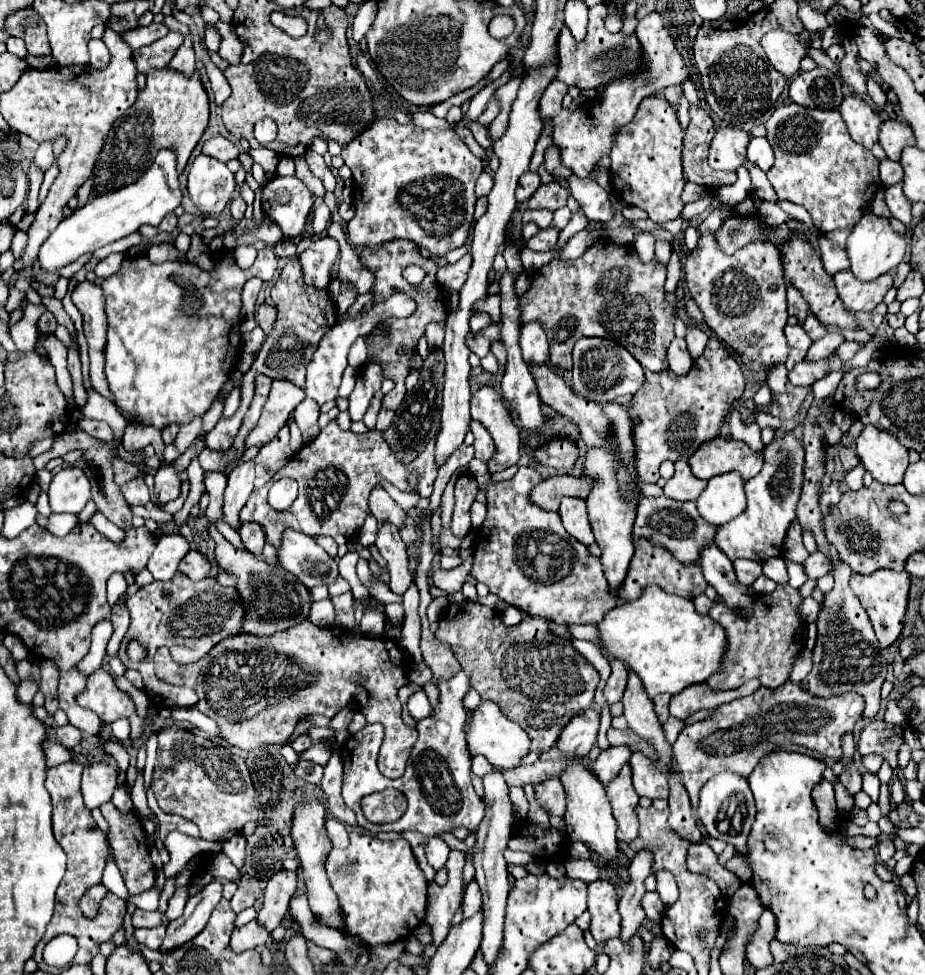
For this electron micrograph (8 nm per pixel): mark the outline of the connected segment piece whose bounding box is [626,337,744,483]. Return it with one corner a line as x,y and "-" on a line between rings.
710,337
708,339
708,343
706,343
706,349
704,349
704,353
696,359
696,363
694,363
694,367
692,367
692,371
688,373
688,375
684,375
684,377
680,377
680,375
676,375
676,373
672,373
672,371
662,371
662,373
652,373
652,371
646,371
646,381
644,381
644,385
642,385
642,389
638,389
636,393
634,393
634,397
632,397
632,401
628,403
628,407
626,409
630,409
630,415
634,417
634,445
636,445
636,471
638,471
638,479
642,481
642,483
656,483
658,481
658,467
660,467
660,463
662,461
666,461
666,459
672,459
672,457
690,457
702,443
706,443
706,441
710,441
710,439
714,439
714,435
718,433
718,429
720,429
720,425
722,425
722,421
724,421
724,417
726,417
726,413
730,411
730,407
732,407
732,403
736,403
738,399
740,399
740,395
742,395
742,391
744,391
744,375
742,375
742,369
740,369
740,365
736,363
736,359
728,353
728,349
726,349
726,345
722,345
722,343
712,343
712,339
716,339
716,337

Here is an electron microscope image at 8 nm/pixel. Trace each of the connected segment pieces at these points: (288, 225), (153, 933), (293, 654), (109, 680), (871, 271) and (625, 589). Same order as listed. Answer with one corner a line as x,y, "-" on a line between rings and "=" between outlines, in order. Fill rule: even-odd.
274,177
262,193
262,209
286,237
302,233
314,205
312,193
298,177
=
162,923
162,925
154,927
154,929
138,928
134,931
134,937
136,937
138,943
144,943
144,945
148,945
152,949
158,949
164,939
164,933
166,933
166,925
=
306,619
270,637
250,637
244,633
228,637
192,665
174,663
168,649
160,647
154,655
154,669
156,675
170,685
192,687
200,697
196,703
198,711
214,719
220,725
222,737
240,749
258,749
268,743
286,743
300,717
320,713
332,719
350,703
356,703
354,707
366,717
368,723
384,725
384,741
378,753
378,769
384,777
396,779
404,773
410,749
418,739
418,731
406,727
400,717
402,705
398,701
398,689
408,685
408,661
402,657
398,643
388,637
364,637
344,627
318,627
=
96,669
92,675
86,679
84,691
76,695
76,703
80,707
92,709
102,723
114,723
116,719
130,719
132,723
132,733
130,739
138,739
144,729
144,721
150,717
138,717
134,703
128,693
120,691
114,683
114,677
106,669
=
868,213
866,217
862,217
862,221
858,221
854,231
850,233
848,243
846,243
846,253
850,259
850,271
860,281
872,281
888,271
892,271
904,259
906,235
894,231
886,217
878,217
874,213
=
638,539
636,541
636,553
632,557
632,563
630,563
630,569
628,569
628,575
626,575
626,581
624,581
622,589
616,591
614,595
618,595
620,599
626,599
626,601
632,601
632,599
638,599
640,593
642,593
642,589
648,587
648,585
658,585
666,593
692,599
692,597
704,593
704,589
706,589
708,583
706,583
706,579
702,575
702,569
698,565
682,565
666,549
654,545
652,541

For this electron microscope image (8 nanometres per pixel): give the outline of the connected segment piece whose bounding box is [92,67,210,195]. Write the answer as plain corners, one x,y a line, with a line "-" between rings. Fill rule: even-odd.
168,67
150,69
146,87
138,91
136,103
114,121
104,139
104,147
96,159
92,175
92,191
102,195
134,183
142,173
146,173
146,169
150,169
160,149
172,149
176,153
178,173
182,173
192,149
208,125
208,115
208,95
200,83
198,71
192,77
186,77
184,73

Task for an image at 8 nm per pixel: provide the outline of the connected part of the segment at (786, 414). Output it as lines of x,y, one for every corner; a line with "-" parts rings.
778,365
778,367
770,369
768,387
772,391
772,403
766,405
766,407
760,407
760,411
770,413
770,415
774,415
774,417
778,417
782,421
792,419
798,413
802,401
808,395
806,387
794,387
788,381
784,365

